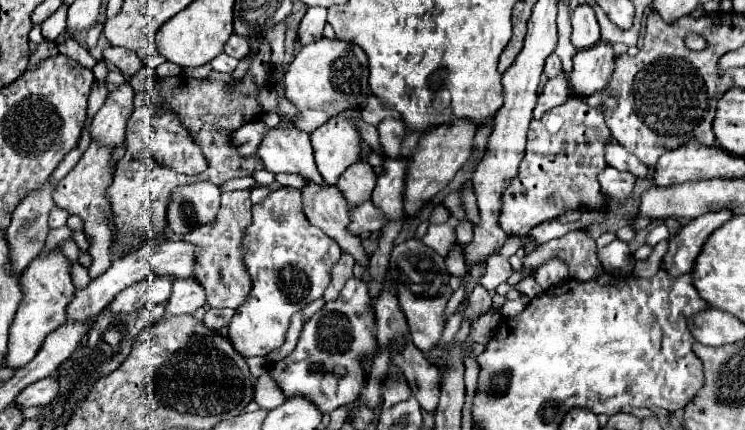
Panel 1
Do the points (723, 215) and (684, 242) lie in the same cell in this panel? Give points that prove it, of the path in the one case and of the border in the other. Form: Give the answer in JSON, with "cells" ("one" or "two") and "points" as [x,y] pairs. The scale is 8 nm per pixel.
{"cells":"one","points":[[689,233]]}

